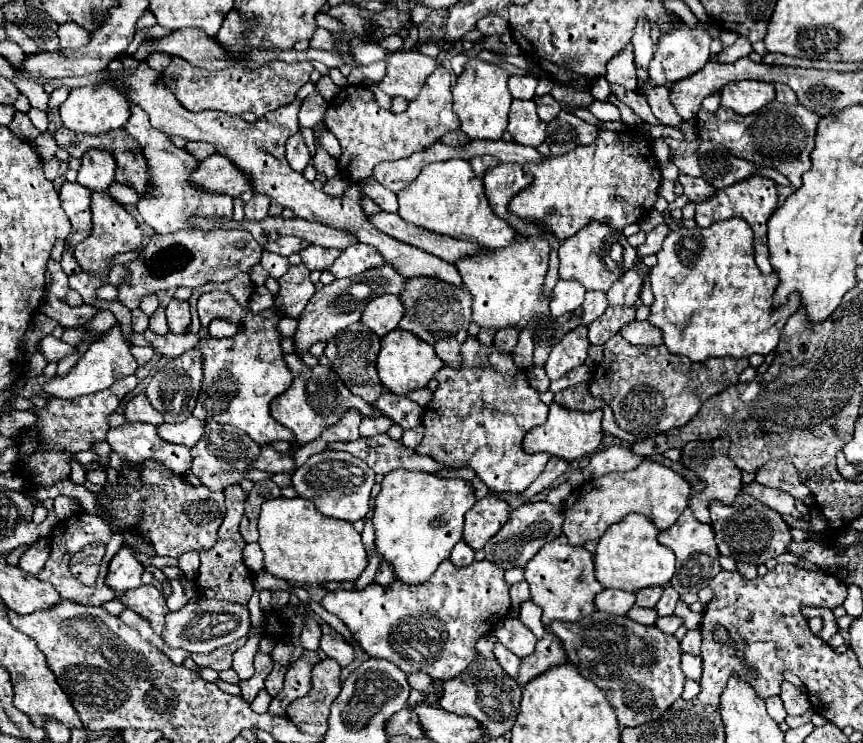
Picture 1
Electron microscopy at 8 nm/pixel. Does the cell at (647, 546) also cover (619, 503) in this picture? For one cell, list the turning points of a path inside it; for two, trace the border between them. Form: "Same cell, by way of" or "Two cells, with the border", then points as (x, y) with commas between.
Two cells, with the border (596, 543), (610, 525), (616, 524), (619, 520), (632, 513), (647, 516), (657, 525), (660, 531)

